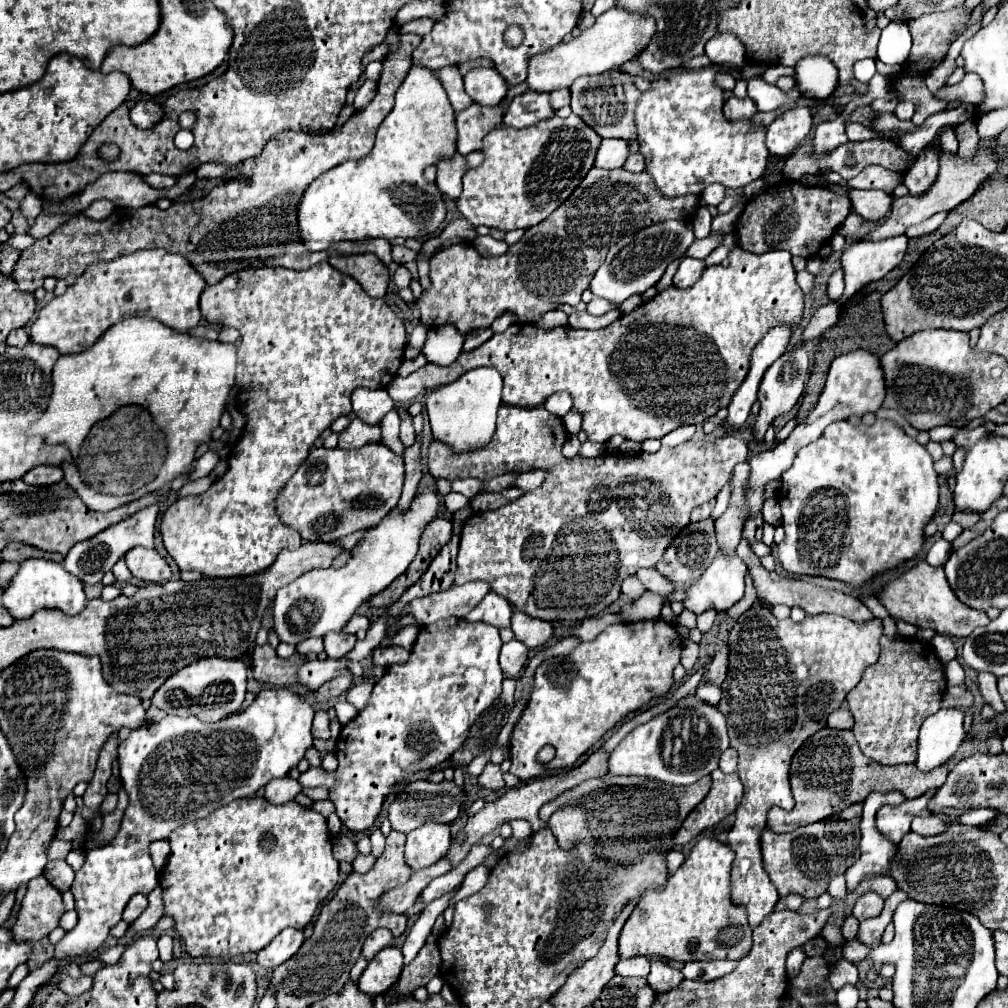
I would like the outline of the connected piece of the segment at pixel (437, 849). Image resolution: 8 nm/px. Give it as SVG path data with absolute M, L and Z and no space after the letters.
M426 822L412 832L406 834L406 862L410 868L420 870L438 862L444 852L448 852L448 844L452 842L450 824Z

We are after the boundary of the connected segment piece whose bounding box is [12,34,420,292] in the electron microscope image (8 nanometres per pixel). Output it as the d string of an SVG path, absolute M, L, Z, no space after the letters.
M400 34L398 48L384 58L374 100L344 126L340 126L340 130L336 128L322 136L290 130L274 136L260 156L246 160L238 168L238 174L248 176L250 184L232 180L228 184L216 186L206 198L172 202L168 210L160 210L156 206L144 206L136 210L116 208L104 220L92 220L86 214L78 214L58 226L46 238L40 238L30 248L22 250L12 278L18 282L20 290L34 292L42 286L46 276L74 280L88 264L112 260L120 254L144 248L166 248L168 252L188 258L196 268L202 264L230 264L234 268L234 262L270 262L282 254L310 254L300 244L296 232L296 200L300 200L300 192L304 192L304 188L326 170L348 160L362 160L372 150L376 128L392 110L396 88L404 82L412 66L412 50L416 44L420 44L418 34Z

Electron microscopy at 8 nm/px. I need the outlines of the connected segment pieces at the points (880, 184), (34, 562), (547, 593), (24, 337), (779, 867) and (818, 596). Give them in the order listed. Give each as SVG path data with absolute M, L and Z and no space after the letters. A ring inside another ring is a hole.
M868 166L864 168L856 178L850 180L850 186L856 186L856 188L878 188L878 190L884 190L884 192L890 192L902 184L902 176L900 172L894 172L894 170L888 170L888 168L882 168L882 166Z
M28 558L20 562L16 576L4 590L2 604L8 608L8 612L12 612L16 620L32 616L32 612L40 608L60 608L64 612L76 614L76 612L82 612L86 604L86 594L84 594L82 582L76 580L76 576L72 576L70 572L66 572L60 562L52 562L44 558Z
M502 404L498 410L498 424L492 440L484 448L470 452L454 452L448 444L432 440L428 450L430 474L454 480L477 478L488 480L515 471L544 470L546 480L534 492L524 492L518 500L506 504L506 508L472 514L464 528L458 552L458 572L454 584L472 580L484 580L494 592L504 596L510 604L516 604L528 616L542 620L584 620L598 616L610 606L618 594L622 580L634 574L638 568L652 568L660 560L664 548L672 542L672 536L680 532L688 520L692 508L714 498L720 488L730 480L738 462L748 456L748 440L724 436L718 442L684 442L676 448L662 446L654 454L604 454L600 458L564 458L562 447L566 428L560 416L546 408L520 408ZM604 530L610 534L610 542L604 546Z
M18 328L8 334L8 346L24 346L28 342L30 342L30 336L28 336L26 328Z
M826 818L822 822L814 822L806 826L806 832L800 830L800 842L792 834L776 834L768 828L762 830L762 858L764 870L768 872L772 884L776 886L778 894L800 894L804 898L818 898L826 892L828 882L844 874L858 856L858 842L860 842L860 818L852 820L832 820Z
M746 538L740 540L738 548L736 548L738 556L746 562L748 566L748 572L754 580L754 588L758 592L758 598L760 602L766 602L770 606L774 604L786 604L786 606L800 606L806 610L806 614L820 614L820 612L834 612L834 614L842 614L842 616L848 616L852 620L856 620L856 610L860 610L860 606L864 606L858 598L850 596L850 594L844 594L840 590L830 590L830 588L820 588L820 586L814 586L806 580L800 580L800 578L788 578L788 576L780 576L776 572L768 572L762 564L760 564L760 558L752 552L750 548L750 542Z

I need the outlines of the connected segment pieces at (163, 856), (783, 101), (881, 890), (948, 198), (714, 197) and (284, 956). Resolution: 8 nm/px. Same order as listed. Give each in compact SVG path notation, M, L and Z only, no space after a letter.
M156 840L156 842L152 844L150 856L152 856L152 860L154 860L156 870L162 870L162 866L164 866L166 860L168 860L168 854L170 854L170 844L168 844L168 840Z
M762 74L748 80L748 98L754 100L754 104L760 112L790 108L798 100L798 96L800 96L798 86L794 86L790 92L784 92L776 84L768 84L762 78Z
M887 875L867 876L853 892L848 892L847 903L850 908L853 908L854 897L859 897L859 892L874 891L885 900L895 890L897 890L897 884L892 877Z
M984 148L980 154L976 154L968 162L960 160L956 154L940 156L940 172L938 172L936 182L930 186L930 190L926 190L922 196L910 196L908 194L904 198L896 198L894 208L890 210L890 214L884 220L876 222L872 226L872 230L862 240L884 240L884 238L890 238L890 236L900 236L900 234L906 232L908 226L920 224L936 212L942 212L942 210L950 212L960 202L968 200L980 188L980 184L990 176L990 172L994 172L996 168L998 168L998 156L994 154L992 148Z
M710 184L704 188L704 192L700 196L708 206L718 206L726 196L726 188L722 184Z
M284 928L266 948L258 952L258 964L264 968L276 968L284 964L290 956L296 954L296 950L302 946L304 938L302 932L296 928Z

